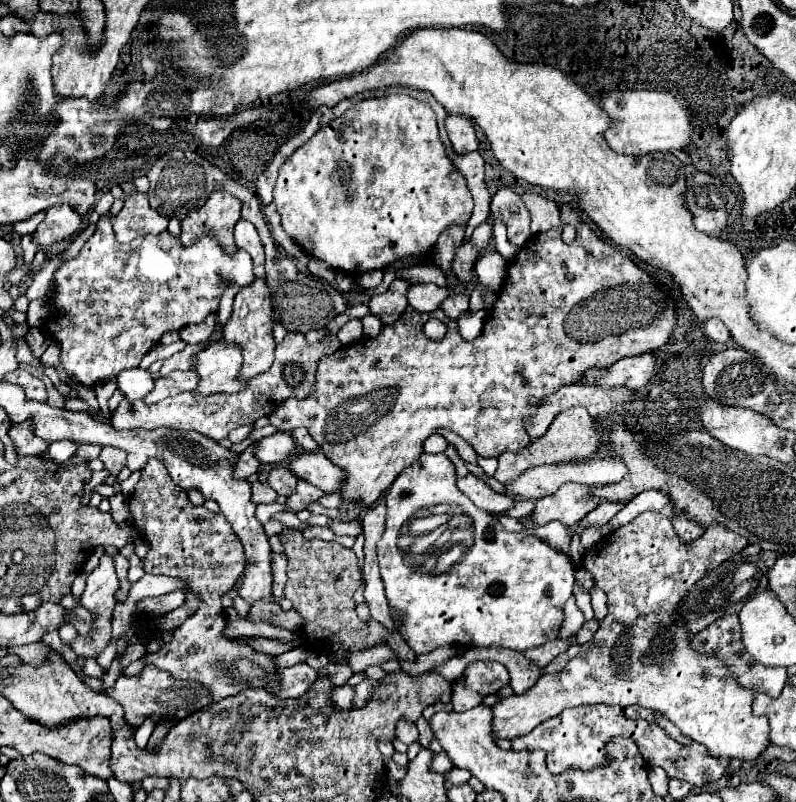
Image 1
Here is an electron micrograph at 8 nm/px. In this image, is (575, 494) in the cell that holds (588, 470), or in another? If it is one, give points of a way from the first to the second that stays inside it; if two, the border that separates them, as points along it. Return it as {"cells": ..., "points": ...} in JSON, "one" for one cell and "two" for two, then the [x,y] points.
{"cells":"two","points":[[534,500],[554,495],[558,488],[567,483],[598,486]]}

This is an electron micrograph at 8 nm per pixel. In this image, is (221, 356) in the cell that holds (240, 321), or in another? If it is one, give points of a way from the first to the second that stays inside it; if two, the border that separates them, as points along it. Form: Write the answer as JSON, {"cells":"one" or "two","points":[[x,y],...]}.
{"cells":"two","points":[[222,341],[226,342],[227,345],[238,345],[242,347],[242,367],[240,372],[238,372],[238,378],[247,381]]}

